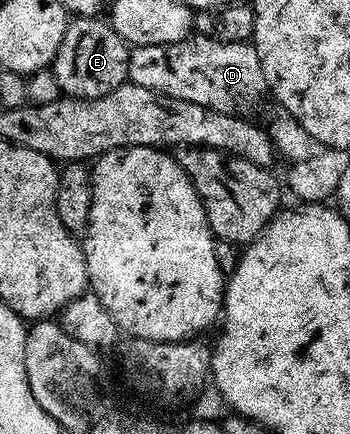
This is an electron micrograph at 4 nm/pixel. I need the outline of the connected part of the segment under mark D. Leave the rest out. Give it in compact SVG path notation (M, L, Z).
M191 33L180 42L160 46L135 45L130 51L129 81L156 90L168 97L181 98L218 113L246 114L269 88L264 81L260 58L251 41L217 42L207 35Z

